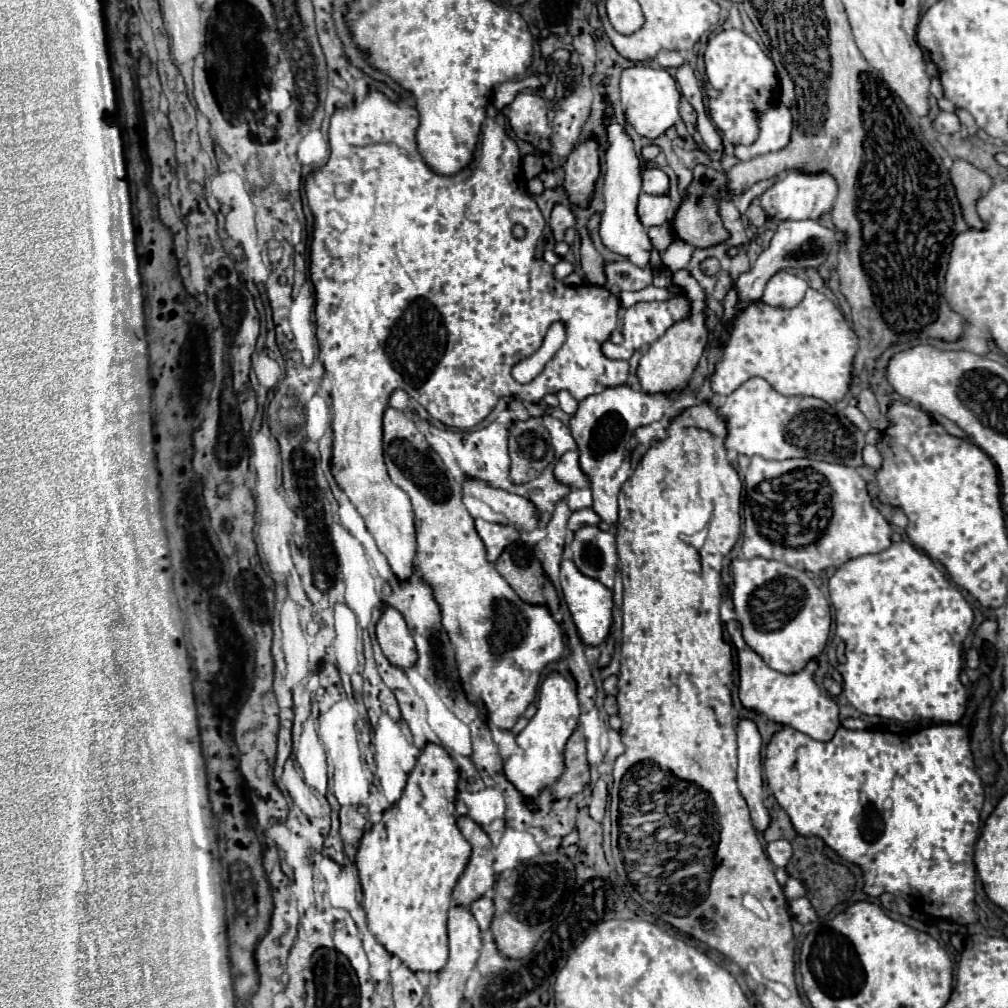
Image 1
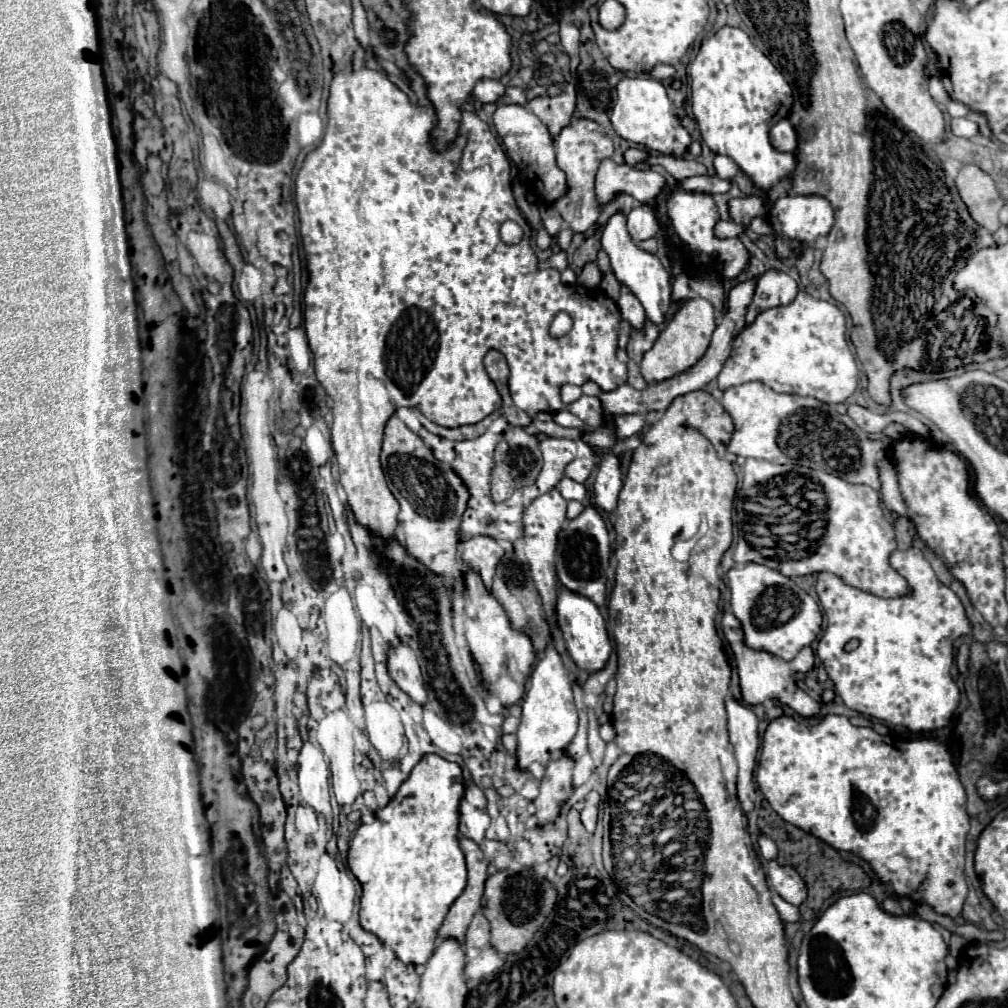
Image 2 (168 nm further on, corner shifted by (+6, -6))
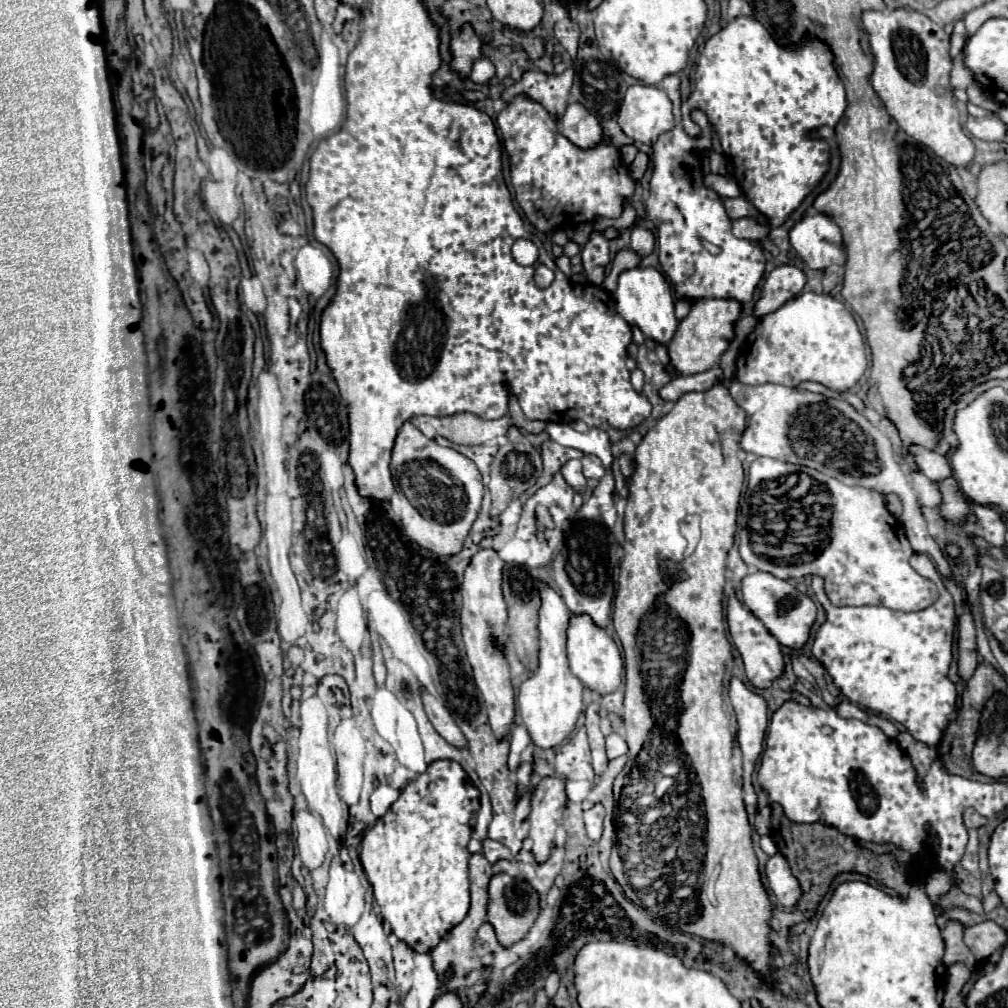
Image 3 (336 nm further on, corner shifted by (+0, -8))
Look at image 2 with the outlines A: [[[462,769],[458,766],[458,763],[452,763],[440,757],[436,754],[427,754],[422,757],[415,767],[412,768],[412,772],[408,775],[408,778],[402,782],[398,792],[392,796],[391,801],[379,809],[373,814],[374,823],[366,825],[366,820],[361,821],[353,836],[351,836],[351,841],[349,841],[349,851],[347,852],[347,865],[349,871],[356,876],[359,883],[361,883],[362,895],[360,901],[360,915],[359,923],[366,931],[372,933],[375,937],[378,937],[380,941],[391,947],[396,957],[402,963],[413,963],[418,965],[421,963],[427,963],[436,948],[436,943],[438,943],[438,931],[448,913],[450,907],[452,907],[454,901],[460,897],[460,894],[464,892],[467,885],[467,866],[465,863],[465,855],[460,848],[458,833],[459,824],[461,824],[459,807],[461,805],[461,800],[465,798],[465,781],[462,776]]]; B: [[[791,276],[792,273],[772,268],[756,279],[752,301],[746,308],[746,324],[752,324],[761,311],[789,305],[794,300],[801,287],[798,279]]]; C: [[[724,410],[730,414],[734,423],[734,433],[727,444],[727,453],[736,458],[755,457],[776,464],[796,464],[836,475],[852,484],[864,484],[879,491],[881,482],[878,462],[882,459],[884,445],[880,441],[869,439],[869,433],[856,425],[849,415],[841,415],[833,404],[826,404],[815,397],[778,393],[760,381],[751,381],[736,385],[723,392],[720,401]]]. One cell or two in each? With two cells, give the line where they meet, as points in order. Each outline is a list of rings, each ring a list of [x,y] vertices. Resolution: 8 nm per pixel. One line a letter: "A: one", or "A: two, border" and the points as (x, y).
A: one
B: one
C: one

